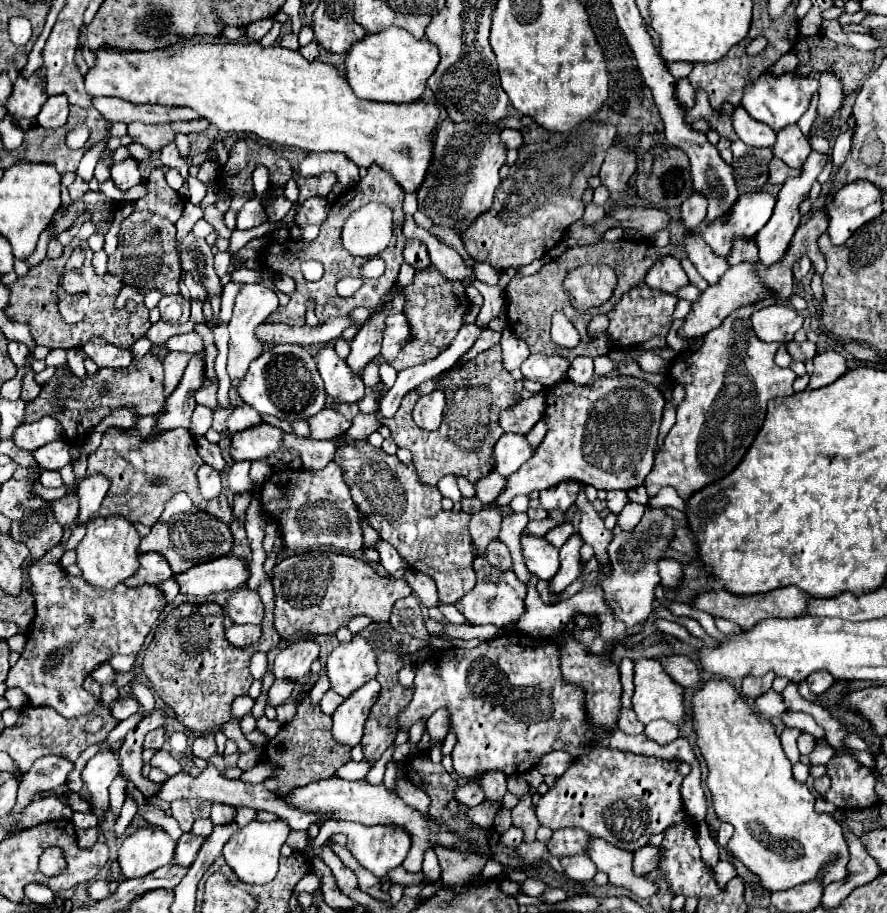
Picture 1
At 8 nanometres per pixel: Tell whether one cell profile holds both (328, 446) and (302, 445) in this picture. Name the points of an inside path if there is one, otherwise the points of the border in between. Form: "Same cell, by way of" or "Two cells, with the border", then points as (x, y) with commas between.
Same cell, by way of (315, 449)

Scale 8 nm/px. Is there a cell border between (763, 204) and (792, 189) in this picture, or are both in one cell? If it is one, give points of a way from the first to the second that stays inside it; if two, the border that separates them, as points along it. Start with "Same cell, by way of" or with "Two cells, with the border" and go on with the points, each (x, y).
Two cells, with the border (754, 239), (760, 232), (760, 229), (770, 220), (776, 204), (776, 198)

